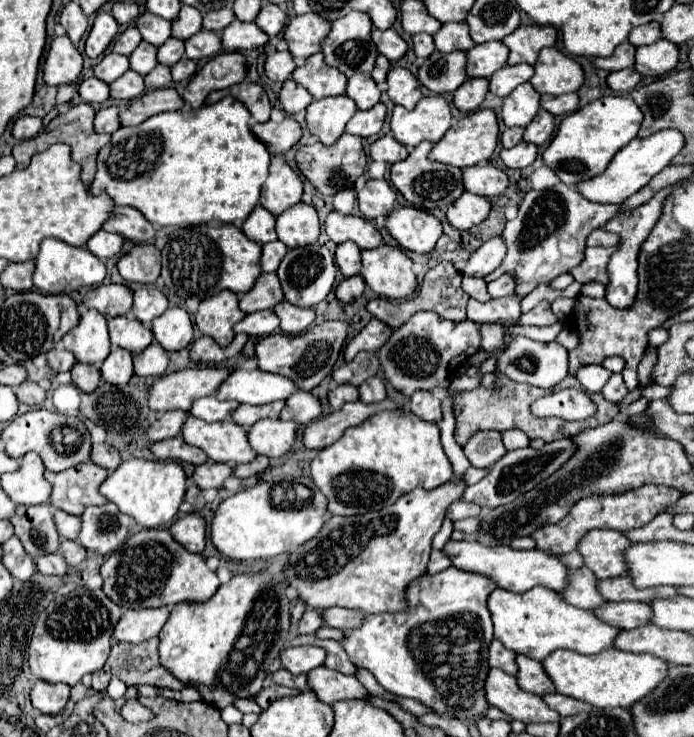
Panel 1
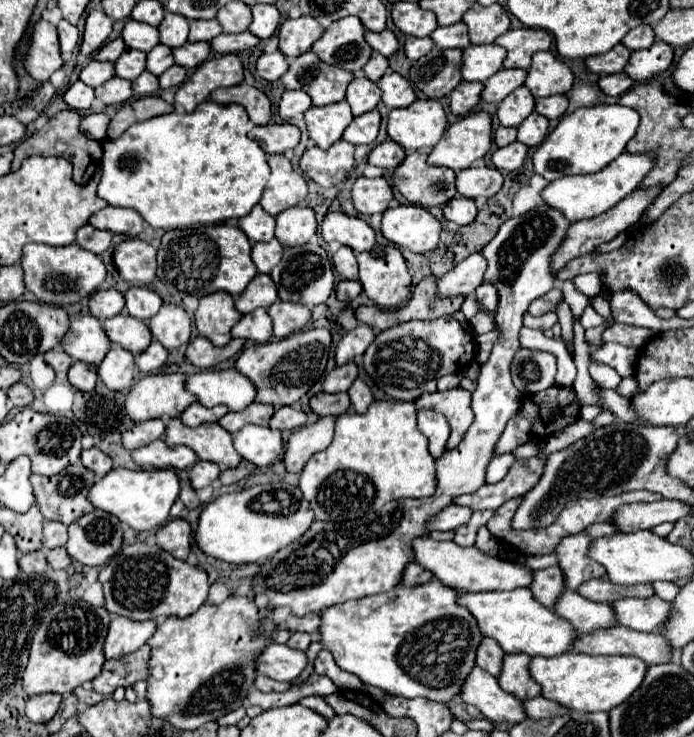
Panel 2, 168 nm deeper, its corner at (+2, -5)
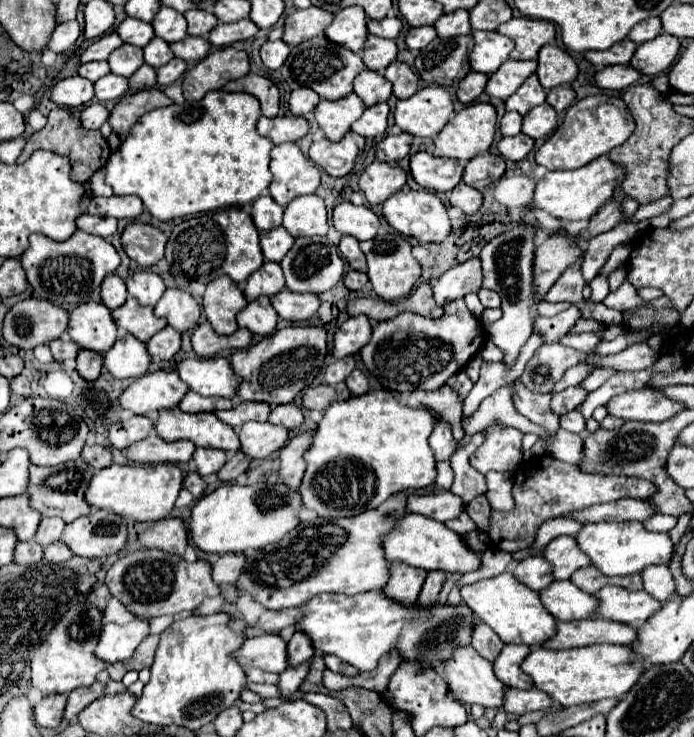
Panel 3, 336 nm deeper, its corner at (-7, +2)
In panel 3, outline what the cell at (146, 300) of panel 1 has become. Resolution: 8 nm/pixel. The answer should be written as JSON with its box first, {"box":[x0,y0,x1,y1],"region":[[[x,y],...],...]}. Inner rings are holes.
{"box":[127,270,167,306],"region":[[[139,270],[139,272],[131,274],[127,280],[127,292],[133,298],[137,298],[139,304],[143,304],[143,306],[155,306],[165,290],[167,290],[167,286],[163,284],[161,276],[153,274],[153,272]]]}

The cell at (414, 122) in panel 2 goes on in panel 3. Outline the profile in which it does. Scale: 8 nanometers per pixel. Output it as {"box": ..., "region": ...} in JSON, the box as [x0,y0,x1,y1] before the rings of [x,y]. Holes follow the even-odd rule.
{"box":[395,86,453,138],"region":[[[427,86],[407,100],[399,100],[395,108],[395,124],[421,138],[435,138],[453,116],[451,94],[441,86]]]}

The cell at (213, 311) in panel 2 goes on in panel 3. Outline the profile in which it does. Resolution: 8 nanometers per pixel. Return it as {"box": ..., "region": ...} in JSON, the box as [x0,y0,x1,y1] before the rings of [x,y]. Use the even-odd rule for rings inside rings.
{"box":[203,276,247,336],"region":[[[221,276],[207,284],[203,296],[203,310],[213,330],[221,336],[233,334],[239,326],[235,316],[247,306],[247,298],[239,290],[239,286],[229,280],[229,276]]]}

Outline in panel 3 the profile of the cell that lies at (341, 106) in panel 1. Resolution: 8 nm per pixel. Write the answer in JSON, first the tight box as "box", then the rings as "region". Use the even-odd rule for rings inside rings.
{"box":[315,92,363,142],"region":[[[351,92],[337,102],[321,100],[315,108],[315,120],[329,140],[339,142],[351,130],[351,124],[363,114],[363,110],[363,102]]]}

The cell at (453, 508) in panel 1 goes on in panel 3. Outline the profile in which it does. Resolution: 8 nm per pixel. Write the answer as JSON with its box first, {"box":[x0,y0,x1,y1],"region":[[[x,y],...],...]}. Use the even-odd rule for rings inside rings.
{"box":[409,490,465,522],"region":[[[439,490],[435,494],[415,496],[413,500],[409,500],[409,512],[417,512],[421,516],[427,516],[439,522],[459,518],[463,510],[465,510],[465,502],[449,490]]]}

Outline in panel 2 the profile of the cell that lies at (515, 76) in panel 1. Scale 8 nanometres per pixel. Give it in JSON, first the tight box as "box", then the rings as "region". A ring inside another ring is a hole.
{"box":[482,69,526,103],"region":[[[500,69],[494,73],[482,89],[482,99],[488,103],[500,103],[506,95],[510,95],[516,87],[524,85],[526,71],[524,69]]]}

